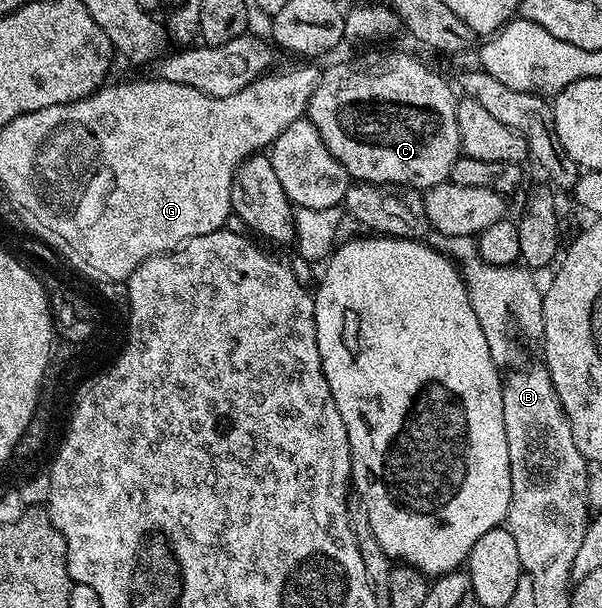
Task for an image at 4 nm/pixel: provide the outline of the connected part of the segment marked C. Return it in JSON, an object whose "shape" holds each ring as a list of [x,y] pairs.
{"shape":[[[388,48],[325,69],[318,88],[314,88],[314,96],[308,101],[306,117],[318,128],[334,160],[346,168],[349,179],[370,182],[381,188],[411,188],[423,192],[449,181],[454,160],[462,157],[456,119],[458,94],[448,87],[442,75],[435,74],[414,55],[384,49]]]}

